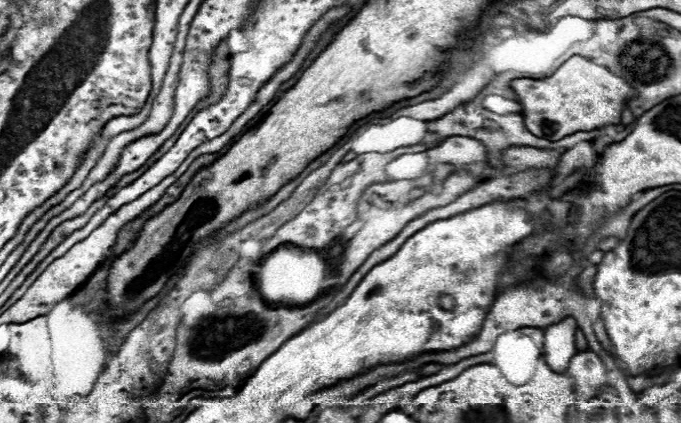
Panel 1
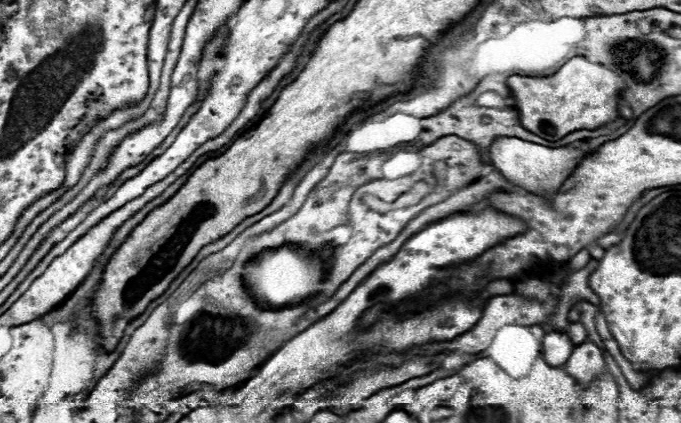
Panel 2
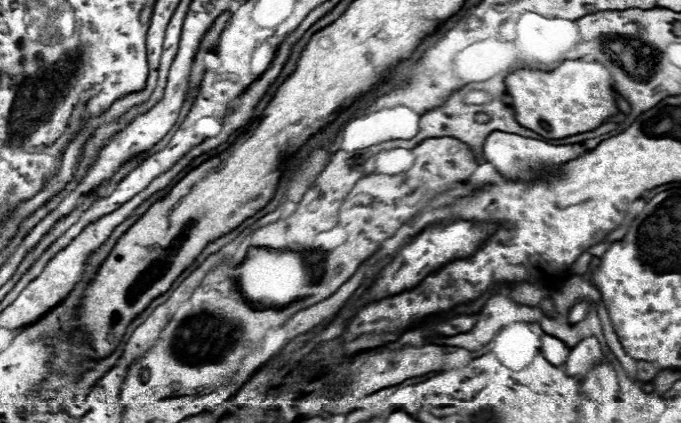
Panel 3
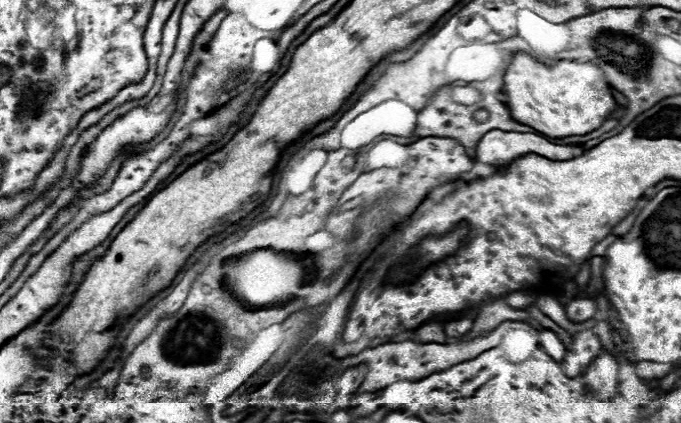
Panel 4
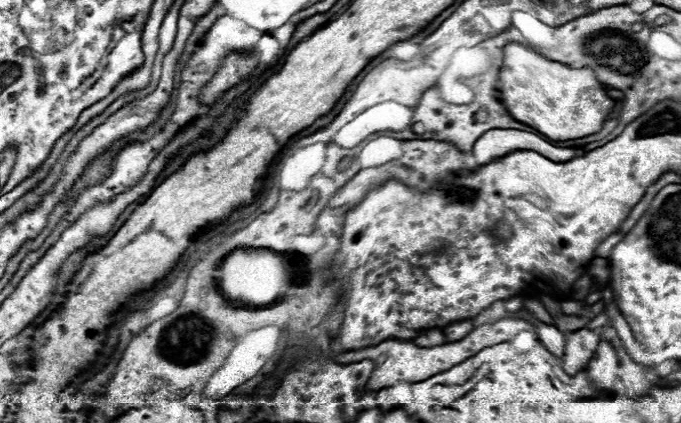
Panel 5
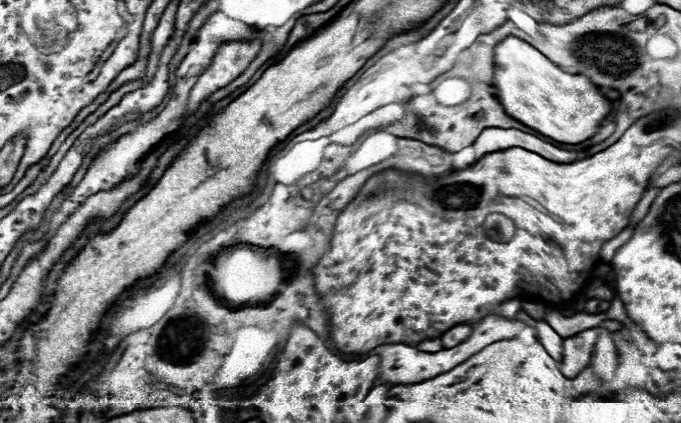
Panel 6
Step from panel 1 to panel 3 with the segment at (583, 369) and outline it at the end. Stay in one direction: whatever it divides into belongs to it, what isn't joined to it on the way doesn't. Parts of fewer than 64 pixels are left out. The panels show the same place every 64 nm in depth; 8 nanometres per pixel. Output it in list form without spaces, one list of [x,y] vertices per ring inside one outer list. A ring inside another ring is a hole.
[[[590,336],[590,338],[584,338],[580,340],[568,354],[568,360],[564,362],[564,372],[568,376],[584,376],[588,374],[588,370],[602,362],[602,350],[600,350],[600,342]]]

